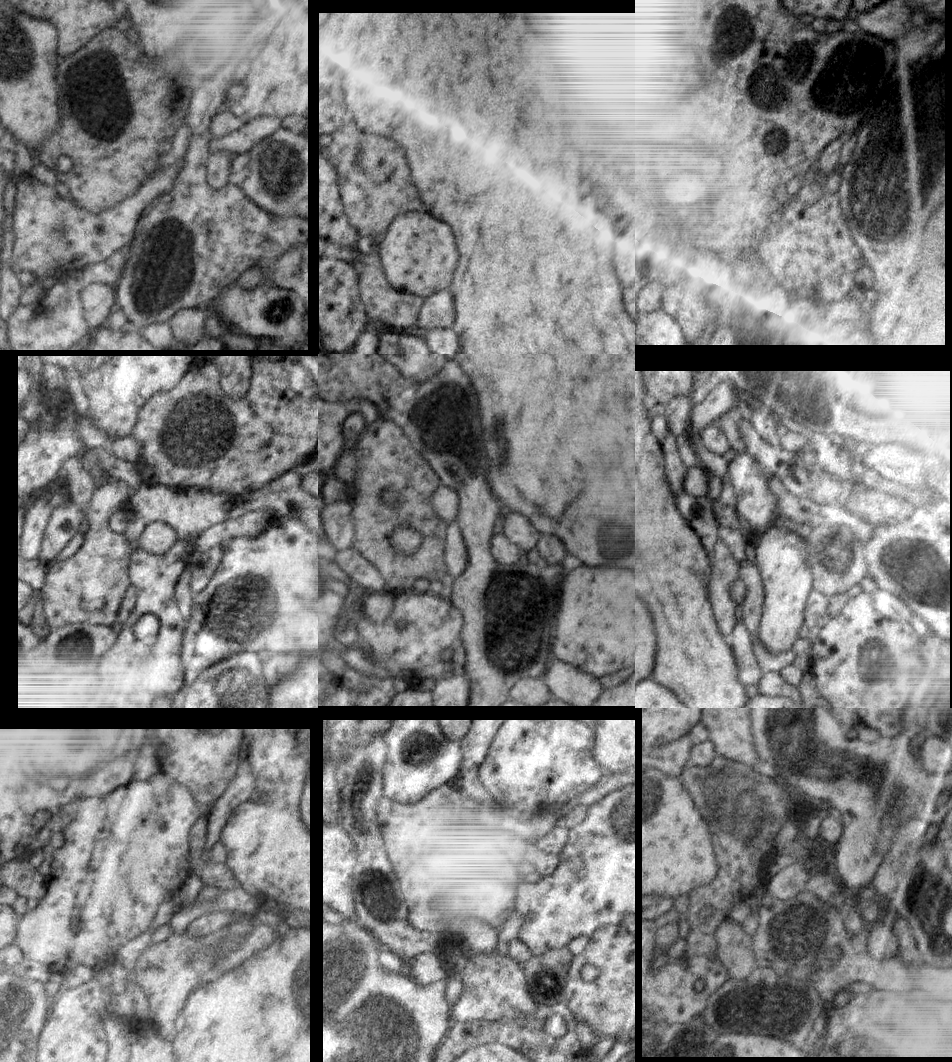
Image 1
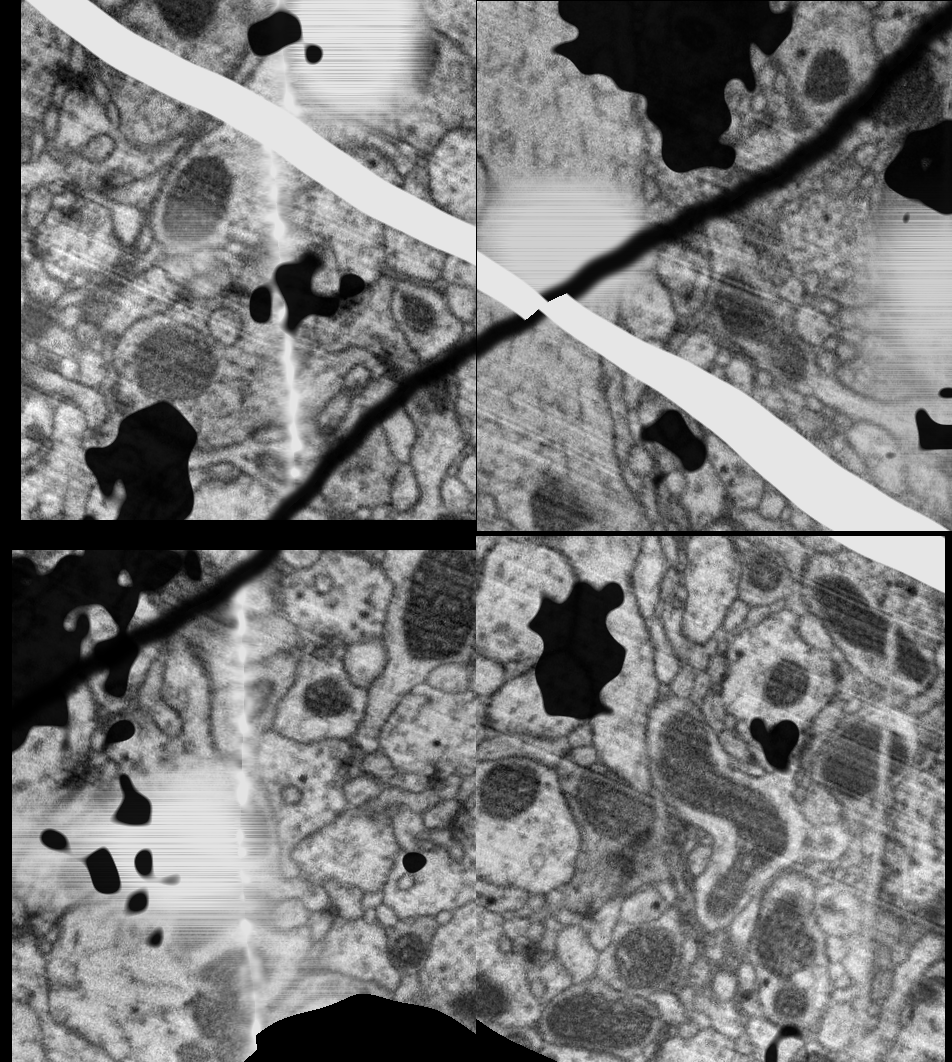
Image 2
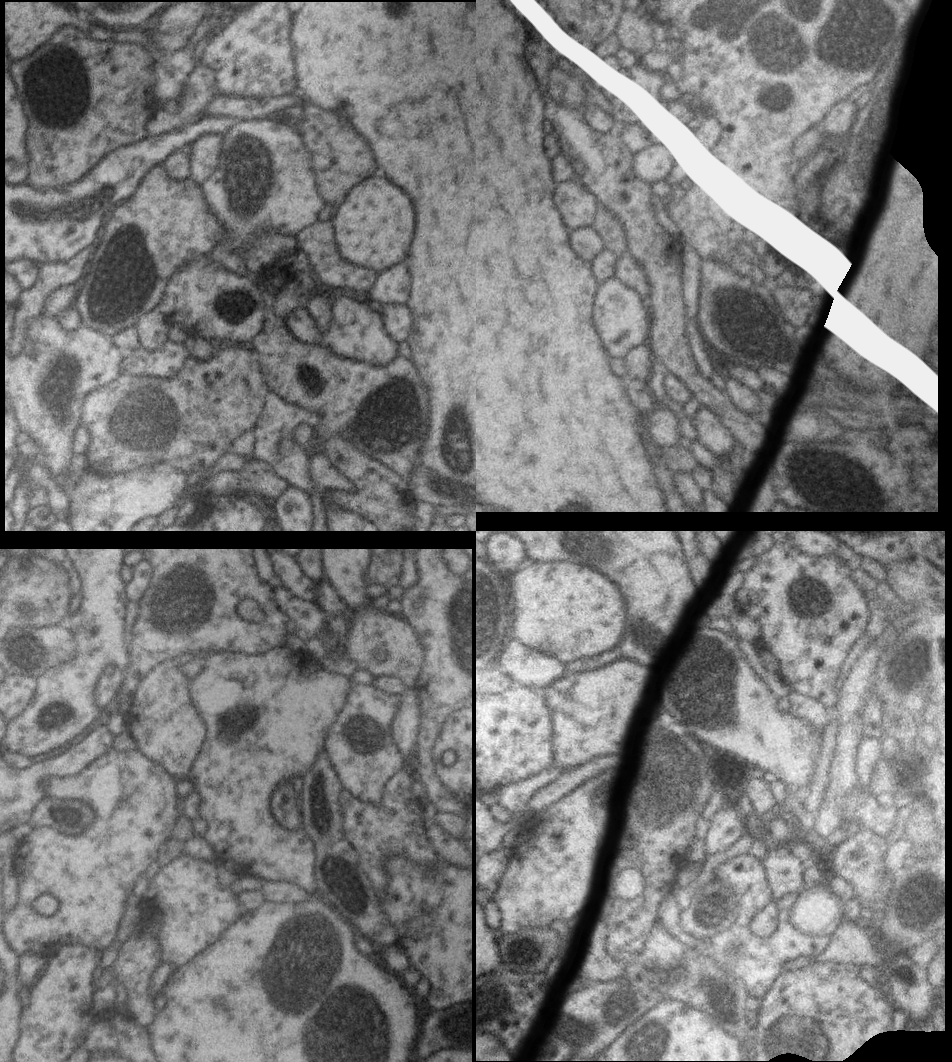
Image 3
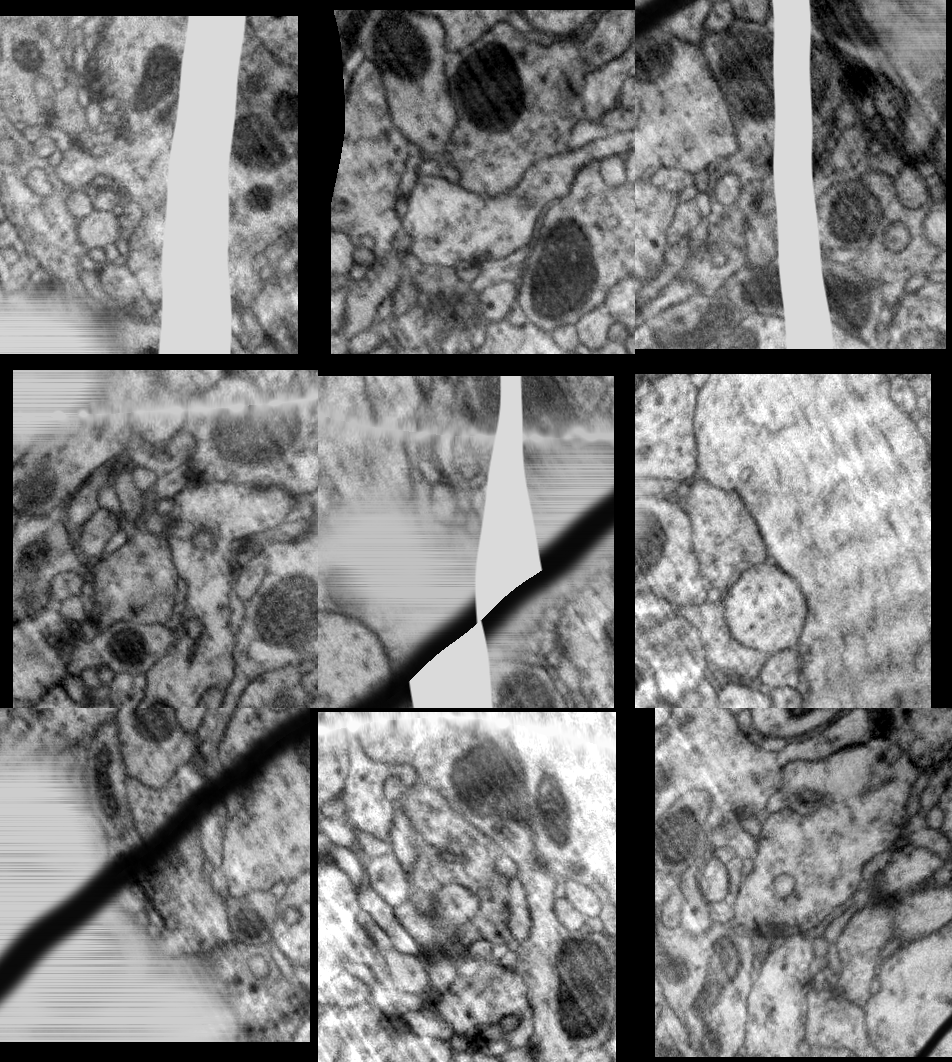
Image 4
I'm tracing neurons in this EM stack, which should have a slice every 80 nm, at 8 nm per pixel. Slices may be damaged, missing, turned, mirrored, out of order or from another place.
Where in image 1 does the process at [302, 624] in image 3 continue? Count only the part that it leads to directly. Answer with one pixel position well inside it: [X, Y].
[433, 625]

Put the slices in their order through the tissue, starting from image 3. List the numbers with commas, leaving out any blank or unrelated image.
3, 4, 1, 2

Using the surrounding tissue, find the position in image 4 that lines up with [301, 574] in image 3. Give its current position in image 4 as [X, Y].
[403, 927]

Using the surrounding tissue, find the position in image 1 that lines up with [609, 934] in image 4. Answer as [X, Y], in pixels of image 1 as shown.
[545, 569]

